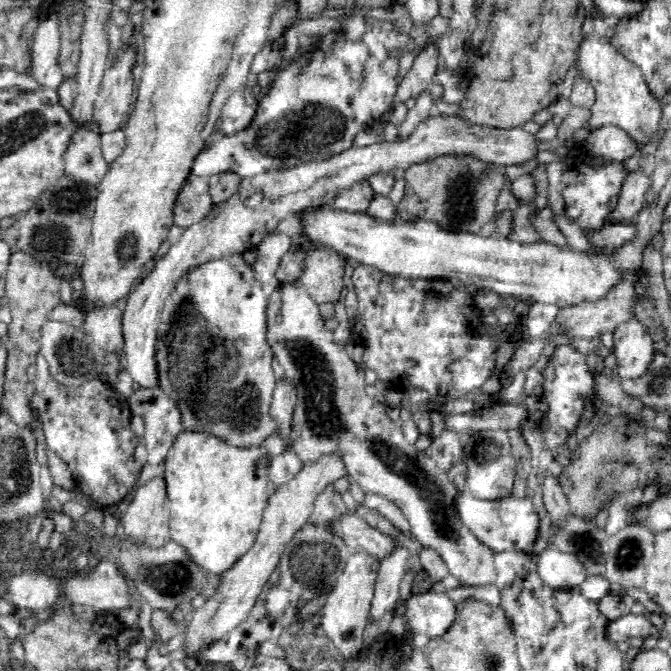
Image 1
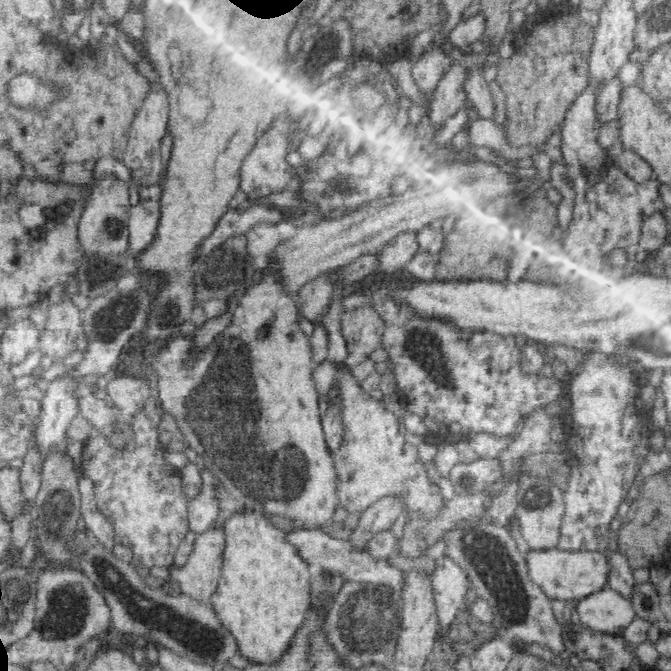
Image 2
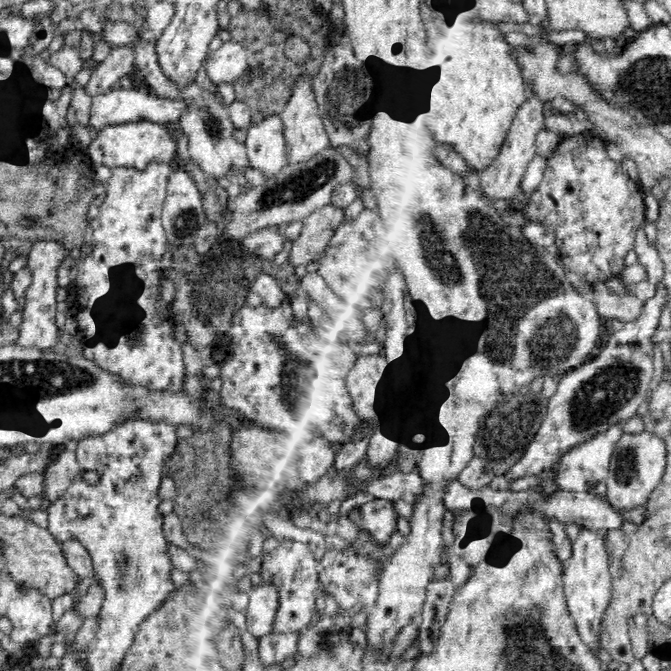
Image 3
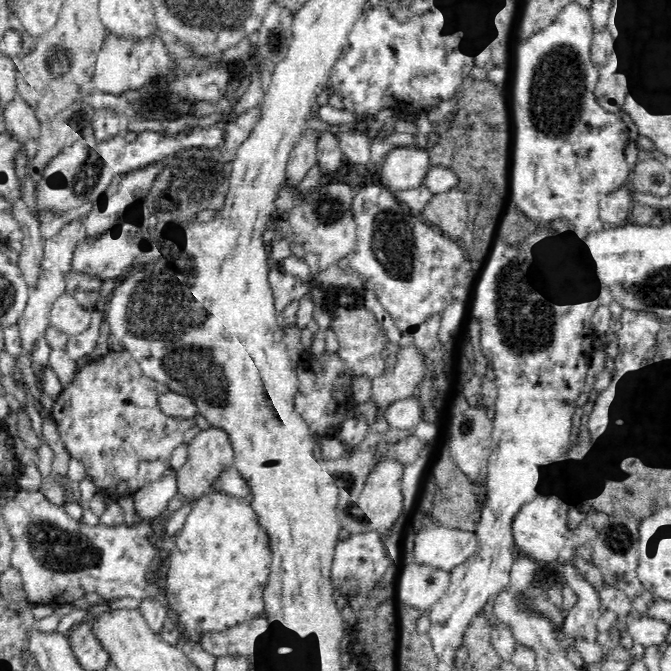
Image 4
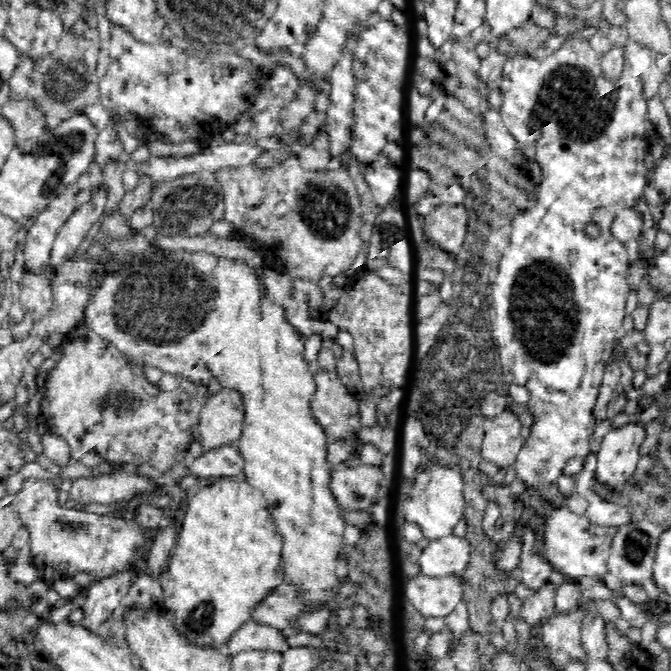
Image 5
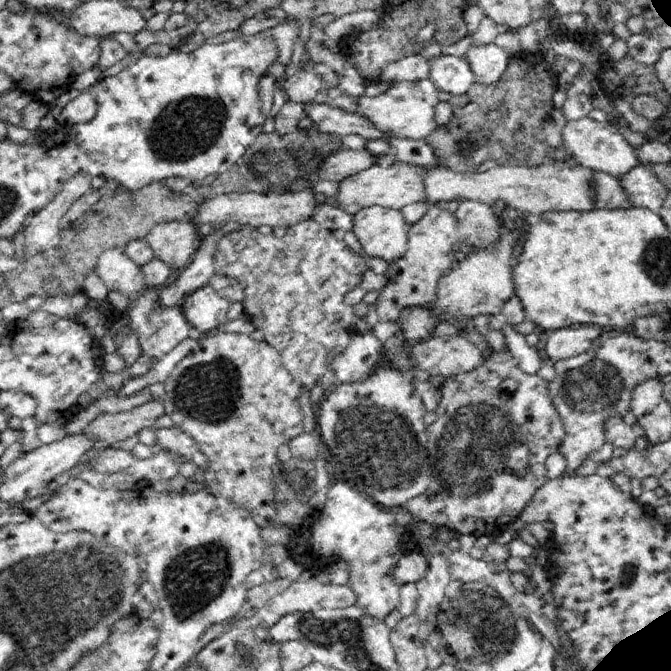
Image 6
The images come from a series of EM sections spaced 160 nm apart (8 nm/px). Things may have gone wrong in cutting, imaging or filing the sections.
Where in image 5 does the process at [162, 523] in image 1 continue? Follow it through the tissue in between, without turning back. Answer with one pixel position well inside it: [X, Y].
[223, 420]

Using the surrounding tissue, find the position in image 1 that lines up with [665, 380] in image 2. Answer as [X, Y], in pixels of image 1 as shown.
[626, 340]

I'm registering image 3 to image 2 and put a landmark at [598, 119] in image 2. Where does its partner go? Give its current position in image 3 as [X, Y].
[121, 592]

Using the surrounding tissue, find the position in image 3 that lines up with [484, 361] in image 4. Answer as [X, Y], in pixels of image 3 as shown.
[173, 295]

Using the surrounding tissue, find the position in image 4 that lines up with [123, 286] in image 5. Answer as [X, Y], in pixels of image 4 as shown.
[142, 293]

